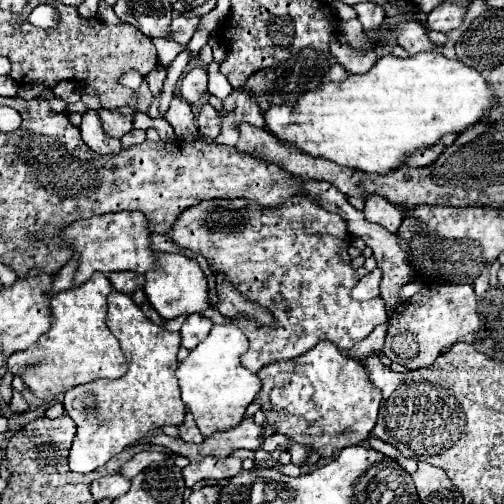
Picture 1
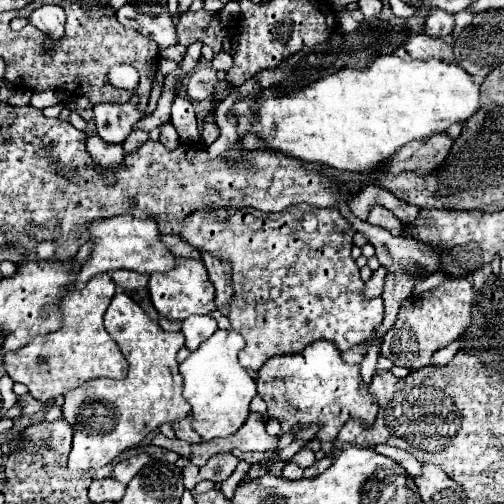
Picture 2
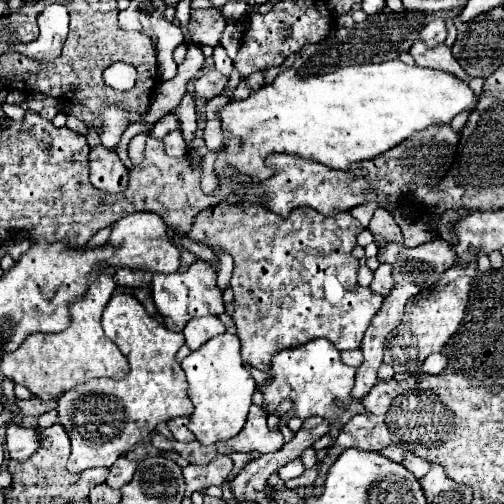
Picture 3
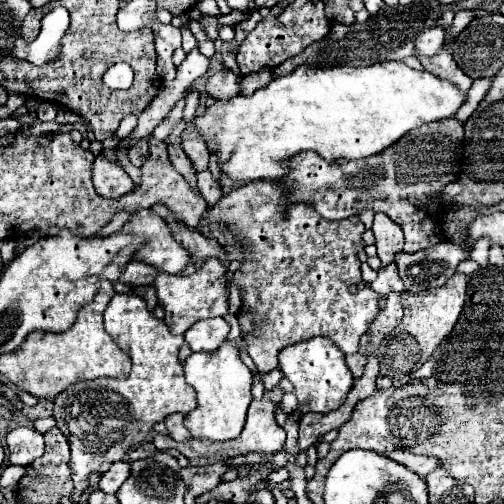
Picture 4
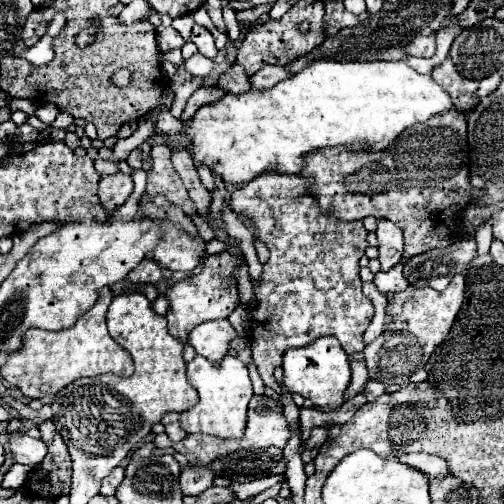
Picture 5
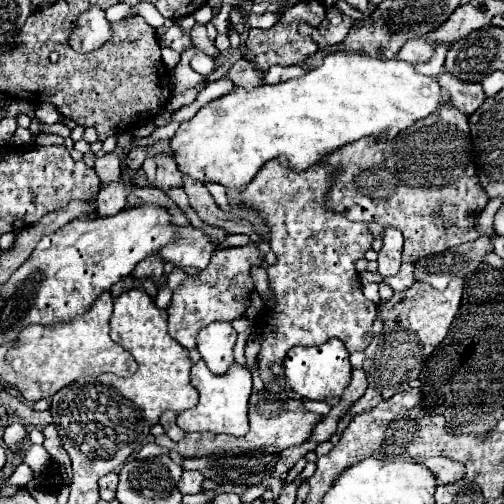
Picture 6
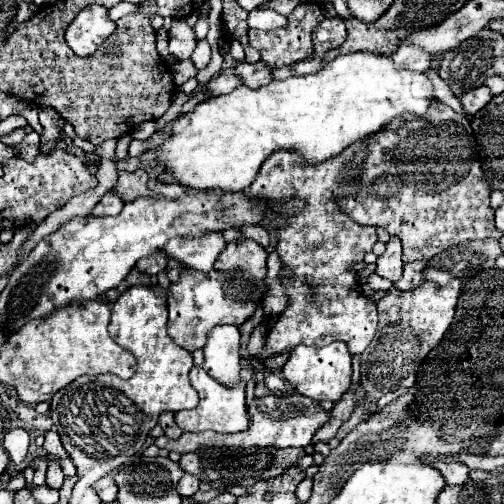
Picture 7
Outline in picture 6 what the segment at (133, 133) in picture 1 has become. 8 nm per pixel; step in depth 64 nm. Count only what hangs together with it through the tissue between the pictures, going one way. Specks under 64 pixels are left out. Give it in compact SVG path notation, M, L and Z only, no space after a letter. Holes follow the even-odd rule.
M132 148L130 154L128 154L128 158L124 160L124 166L138 170L138 168L142 166L144 158L146 158L146 150L148 150L148 148Z

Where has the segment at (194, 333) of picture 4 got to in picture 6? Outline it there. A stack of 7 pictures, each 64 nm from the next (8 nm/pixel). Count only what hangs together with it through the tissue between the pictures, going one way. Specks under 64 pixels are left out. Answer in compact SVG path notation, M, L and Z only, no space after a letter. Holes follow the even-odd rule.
M230 322L208 324L198 332L196 348L202 354L202 360L214 374L224 374L234 362L232 348L236 344L236 330Z

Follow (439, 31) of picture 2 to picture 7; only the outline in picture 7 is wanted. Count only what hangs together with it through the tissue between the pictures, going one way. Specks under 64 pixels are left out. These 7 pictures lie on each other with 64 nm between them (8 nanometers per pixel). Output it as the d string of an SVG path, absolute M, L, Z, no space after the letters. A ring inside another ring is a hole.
M400 44L400 48L392 54L392 60L396 66L404 66L414 72L426 72L432 62L432 56L428 56L428 52L416 48L414 44Z

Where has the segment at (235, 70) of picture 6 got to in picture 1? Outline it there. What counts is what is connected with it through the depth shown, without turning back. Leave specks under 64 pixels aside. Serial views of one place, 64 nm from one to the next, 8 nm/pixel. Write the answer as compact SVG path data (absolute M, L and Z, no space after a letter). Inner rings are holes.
M192 68L182 78L182 82L178 86L178 94L182 100L192 104L192 102L200 100L200 96L206 92L206 84L208 84L206 68Z

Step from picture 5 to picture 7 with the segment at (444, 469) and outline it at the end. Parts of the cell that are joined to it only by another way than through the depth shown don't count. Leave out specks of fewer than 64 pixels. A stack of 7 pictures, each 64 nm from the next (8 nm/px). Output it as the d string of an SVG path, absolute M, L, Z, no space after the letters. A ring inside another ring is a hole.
M434 460L432 466L444 476L448 486L456 486L456 484L464 484L468 478L468 466L464 464L456 464L456 462L444 462L444 460Z

